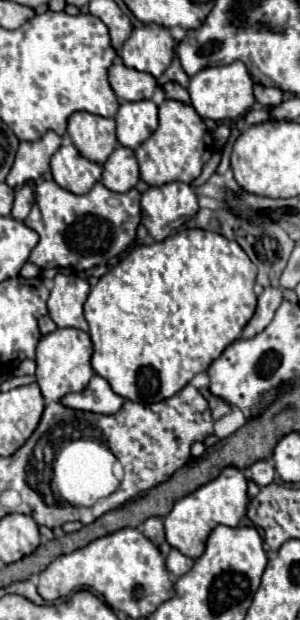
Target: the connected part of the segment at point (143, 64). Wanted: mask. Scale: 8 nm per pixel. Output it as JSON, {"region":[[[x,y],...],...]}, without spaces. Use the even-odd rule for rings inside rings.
{"region":[[[142,25],[132,29],[132,35],[126,39],[120,59],[126,67],[136,71],[146,71],[156,79],[172,63],[176,41],[170,35],[170,29],[160,25]]]}

